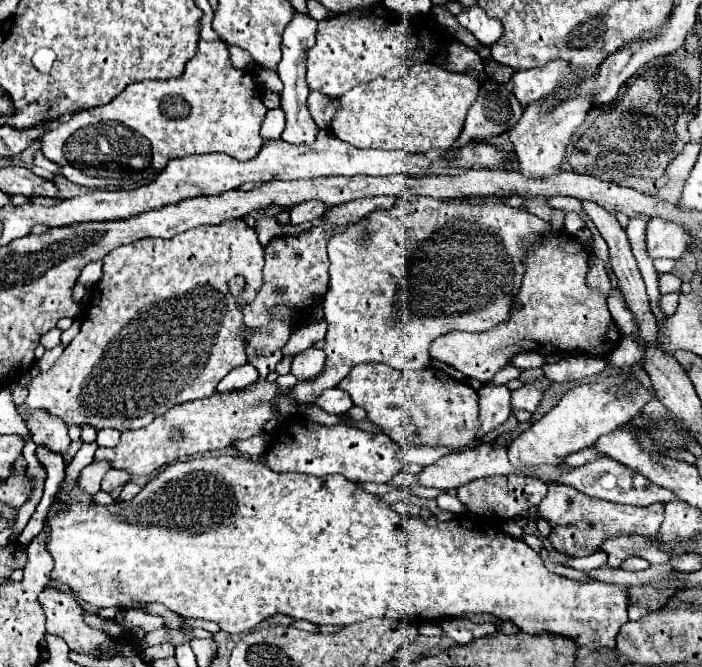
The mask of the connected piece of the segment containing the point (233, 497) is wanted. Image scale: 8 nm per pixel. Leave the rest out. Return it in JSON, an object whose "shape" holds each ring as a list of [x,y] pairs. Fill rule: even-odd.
{"shape":[[[210,456],[210,458],[194,458],[194,460],[186,460],[186,462],[176,462],[176,464],[170,464],[170,466],[166,466],[166,468],[164,468],[164,470],[160,470],[160,472],[158,472],[158,474],[156,474],[156,476],[154,476],[154,478],[152,478],[152,480],[148,480],[148,484],[146,484],[146,486],[144,486],[144,488],[142,488],[142,490],[140,490],[140,492],[138,492],[138,494],[136,494],[136,498],[134,498],[134,500],[130,500],[130,502],[114,502],[114,504],[112,504],[112,506],[100,506],[100,504],[90,504],[90,506],[84,506],[84,504],[72,504],[72,506],[68,506],[68,504],[64,504],[64,510],[66,510],[66,512],[62,512],[62,514],[54,514],[54,510],[56,510],[56,508],[60,508],[60,504],[58,504],[58,502],[54,502],[54,504],[52,504],[52,506],[50,506],[50,512],[48,512],[48,522],[50,522],[50,528],[52,528],[52,532],[50,532],[50,536],[48,536],[48,548],[50,548],[50,554],[52,554],[52,556],[54,556],[54,562],[56,562],[56,566],[54,566],[54,572],[52,572],[52,580],[58,580],[58,582],[60,582],[60,584],[62,584],[62,586],[64,586],[64,588],[68,588],[68,590],[70,590],[70,592],[74,592],[74,594],[76,594],[76,596],[78,596],[78,598],[80,598],[80,600],[82,600],[82,602],[86,602],[86,604],[88,604],[88,606],[96,606],[96,608],[108,608],[108,606],[116,606],[116,608],[130,608],[130,606],[132,606],[132,602],[160,602],[160,604],[164,604],[164,606],[166,606],[166,608],[168,608],[168,610],[172,610],[172,612],[176,612],[176,614],[180,614],[180,616],[188,616],[188,618],[204,618],[204,620],[212,620],[212,622],[216,622],[216,624],[218,624],[218,626],[220,626],[220,630],[224,630],[224,632],[226,632],[226,634],[242,634],[242,632],[250,632],[250,630],[254,630],[254,628],[256,628],[256,626],[258,626],[258,624],[260,624],[260,622],[264,622],[264,620],[266,620],[266,618],[270,618],[270,616],[274,616],[274,614],[286,614],[286,616],[290,616],[290,618],[304,618],[304,620],[310,620],[310,622],[314,622],[314,624],[354,624],[354,622],[362,622],[362,620],[368,620],[368,618],[398,618],[398,620],[414,620],[414,622],[426,622],[426,620],[438,620],[438,618],[454,618],[454,616],[462,616],[462,614],[468,614],[468,612],[488,612],[488,614],[492,614],[492,616],[496,616],[496,618],[500,618],[500,620],[510,620],[510,622],[514,622],[514,624],[516,624],[516,626],[518,626],[518,628],[520,628],[520,630],[524,630],[524,632],[530,632],[530,634],[538,634],[538,632],[552,632],[552,634],[562,634],[562,636],[570,636],[570,638],[572,638],[572,640],[576,640],[576,644],[580,644],[580,646],[586,646],[586,648],[590,648],[590,650],[598,650],[598,648],[600,648],[600,650],[612,650],[612,648],[614,648],[614,646],[616,646],[616,634],[618,634],[618,630],[620,630],[620,628],[622,628],[622,624],[626,624],[626,622],[628,622],[628,606],[630,606],[630,604],[632,604],[632,596],[630,596],[630,590],[632,590],[632,586],[620,586],[620,584],[606,584],[606,582],[600,582],[600,580],[586,580],[586,582],[578,582],[578,580],[570,580],[570,578],[566,578],[566,576],[558,576],[558,574],[552,574],[552,572],[548,572],[548,570],[546,570],[546,566],[544,566],[544,564],[542,564],[542,558],[540,558],[540,556],[538,556],[538,552],[534,552],[534,550],[532,550],[532,548],[530,548],[530,546],[528,546],[528,544],[526,544],[526,542],[524,542],[524,540],[518,540],[518,538],[512,538],[512,536],[508,536],[508,534],[504,534],[504,532],[500,532],[500,530],[496,530],[496,528],[492,528],[492,526],[486,526],[486,524],[482,524],[482,522],[478,522],[478,520],[470,520],[470,518],[454,518],[454,520],[450,520],[450,522],[436,522],[436,524],[434,524],[434,526],[430,526],[430,524],[428,524],[428,520],[424,520],[424,518],[422,518],[422,516],[418,516],[418,514],[416,514],[416,516],[402,516],[402,514],[398,514],[398,512],[396,512],[396,510],[394,510],[394,506],[390,506],[390,504],[388,504],[388,502],[384,502],[384,500],[382,500],[382,498],[380,498],[380,496],[378,496],[378,494],[370,494],[370,492],[366,492],[366,490],[362,490],[362,488],[360,488],[360,486],[358,486],[358,484],[356,484],[356,482],[352,482],[352,480],[348,480],[348,478],[344,478],[344,476],[340,476],[340,474],[330,474],[330,476],[320,476],[320,478],[318,478],[318,476],[312,476],[312,474],[290,474],[290,472],[284,472],[284,474],[282,474],[282,472],[274,472],[274,470],[270,470],[270,468],[264,468],[264,464],[260,464],[260,462],[254,462],[254,460],[246,460],[246,458],[230,458],[230,456],[220,456],[220,458],[214,458],[214,456]],[[186,496],[192,496],[192,498],[196,498],[196,500],[200,500],[200,502],[198,502],[198,504],[194,504],[194,500],[192,500],[192,502],[186,502],[186,500],[188,500],[188,498],[186,498]],[[204,516],[210,516],[210,520],[208,520],[208,522],[202,522],[202,518],[204,518]]]}

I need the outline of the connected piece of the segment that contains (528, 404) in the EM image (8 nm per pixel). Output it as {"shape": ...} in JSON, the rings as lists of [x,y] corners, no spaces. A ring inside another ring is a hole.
{"shape":[[[542,378],[540,382],[534,382],[534,384],[524,384],[520,388],[516,388],[512,392],[512,410],[528,410],[528,412],[534,412],[540,398],[542,398],[542,392],[546,390],[550,382],[546,378]]]}

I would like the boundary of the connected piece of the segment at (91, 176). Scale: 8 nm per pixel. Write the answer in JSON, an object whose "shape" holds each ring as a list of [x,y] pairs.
{"shape":[[[198,42],[198,50],[196,56],[192,60],[186,62],[186,70],[180,78],[174,80],[142,80],[142,82],[134,82],[130,84],[130,88],[126,88],[122,94],[118,94],[110,104],[104,104],[102,108],[90,108],[86,112],[76,112],[74,116],[70,116],[68,122],[60,122],[56,126],[52,126],[44,136],[42,136],[42,152],[48,160],[58,162],[62,166],[62,176],[66,176],[70,182],[80,184],[80,186],[90,186],[90,188],[138,188],[138,184],[148,184],[150,180],[154,180],[154,176],[158,176],[158,172],[162,172],[162,168],[166,168],[166,164],[174,158],[184,158],[190,154],[210,154],[210,152],[222,152],[228,154],[232,158],[238,160],[252,160],[262,146],[262,136],[260,136],[260,122],[266,114],[266,106],[260,100],[260,86],[254,84],[252,74],[248,74],[246,70],[238,70],[230,64],[228,58],[228,50],[222,42]]]}

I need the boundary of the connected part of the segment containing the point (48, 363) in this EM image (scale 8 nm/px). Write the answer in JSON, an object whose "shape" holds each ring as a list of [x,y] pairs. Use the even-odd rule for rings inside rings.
{"shape":[[[58,344],[58,346],[52,348],[52,350],[46,350],[46,354],[38,360],[38,368],[40,368],[40,372],[50,370],[50,368],[54,366],[54,362],[62,356],[62,352],[64,352],[64,346],[62,346],[62,344]]]}

